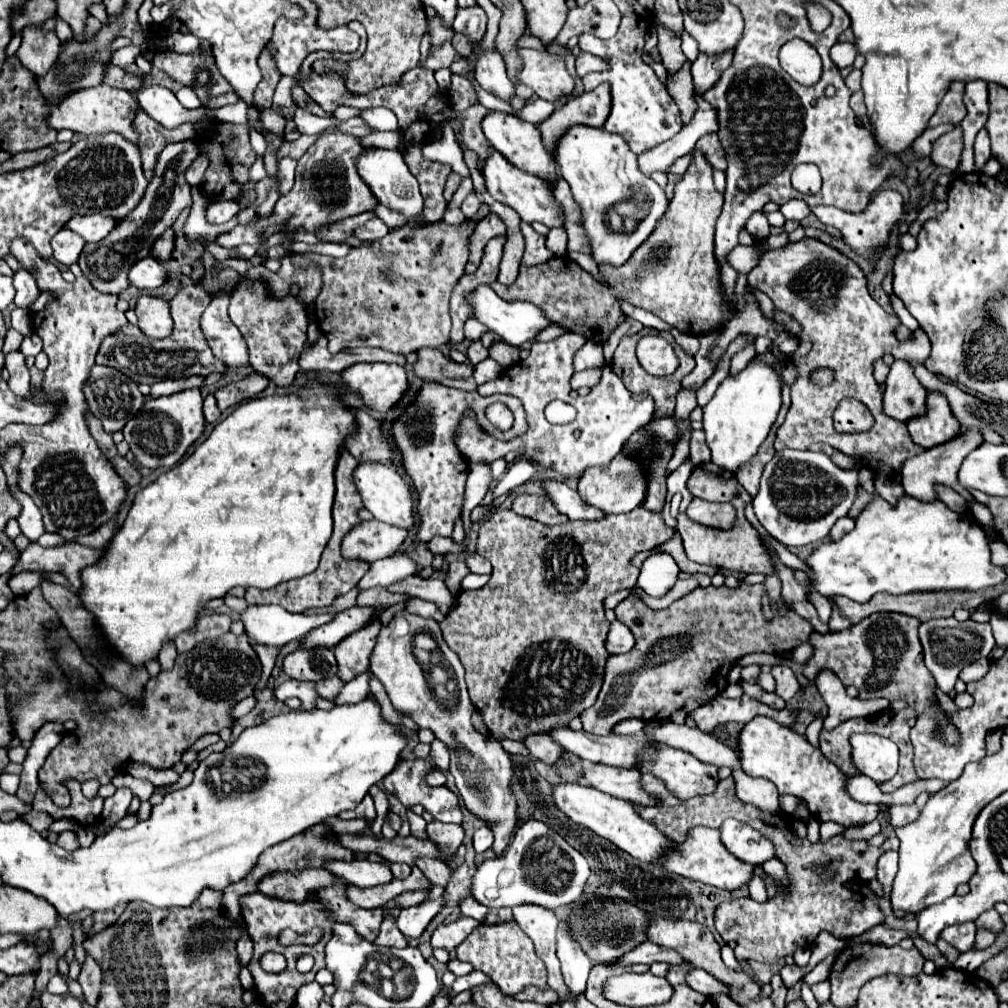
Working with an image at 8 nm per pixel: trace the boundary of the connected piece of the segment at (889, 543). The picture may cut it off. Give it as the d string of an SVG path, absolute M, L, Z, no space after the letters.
M865 466L859 468L861 486L873 496L873 500L855 518L855 528L845 534L839 542L821 544L809 558L807 564L813 568L815 578L809 582L827 596L847 596L855 602L867 602L877 592L889 594L909 594L909 592L941 592L941 590L969 590L977 592L983 588L993 588L1005 582L1005 566L991 562L991 542L983 526L967 514L957 514L949 510L941 500L921 502L911 496L901 496L895 506L879 496L873 484L873 472Z

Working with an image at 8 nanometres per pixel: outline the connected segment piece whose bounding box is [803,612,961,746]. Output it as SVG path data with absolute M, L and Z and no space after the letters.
M879 612L879 614L871 614L869 618L841 632L829 632L829 634L813 632L809 640L815 646L815 654L805 664L803 674L813 682L819 670L829 668L839 676L839 680L845 686L857 686L859 690L857 698L905 700L909 708L917 712L917 716L921 716L927 710L927 704L935 706L935 718L941 726L941 740L953 746L953 742L961 742L961 734L957 734L957 728L951 726L949 718L941 718L945 714L937 702L937 694L935 694L937 682L933 682L933 674L929 674L929 668L925 666L921 654L921 642L917 632L919 624L921 622L913 616L905 616L897 612Z

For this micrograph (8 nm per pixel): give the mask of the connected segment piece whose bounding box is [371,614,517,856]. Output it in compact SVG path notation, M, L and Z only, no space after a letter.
M413 614L395 616L387 628L383 626L377 636L375 650L371 654L371 672L375 674L375 678L379 678L387 696L391 698L393 708L399 714L411 718L417 724L417 728L429 728L435 734L435 738L449 748L451 754L449 772L455 776L455 784L463 796L463 802L469 812L473 812L493 828L495 834L493 852L501 856L517 824L517 814L515 814L517 804L513 794L509 792L509 782L513 778L511 758L497 740L493 740L491 736L483 736L473 728L471 714L475 706L469 700L465 682L459 682L459 696L453 698L453 702L445 700L441 702L435 698L433 688L429 688L427 684L423 668L413 656L413 636L421 630L429 630L429 634L435 640L441 640L441 630L435 620L427 620Z

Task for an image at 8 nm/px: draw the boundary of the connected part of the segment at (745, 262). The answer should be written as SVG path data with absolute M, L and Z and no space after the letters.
M737 244L731 252L729 252L729 264L743 272L743 274L749 274L749 270L757 264L757 250L751 248L751 246L741 246Z

